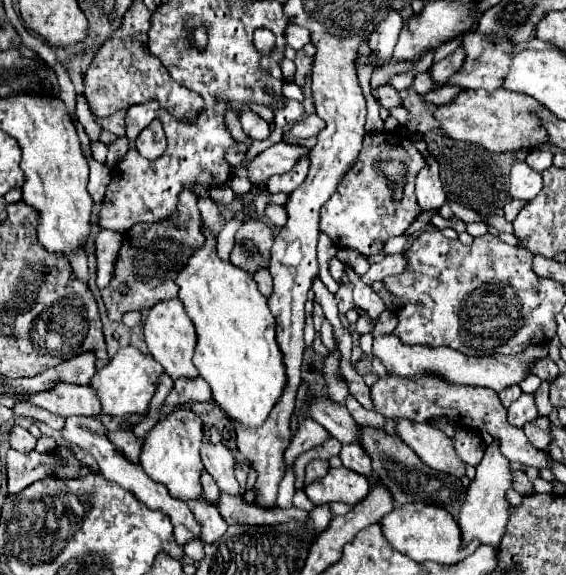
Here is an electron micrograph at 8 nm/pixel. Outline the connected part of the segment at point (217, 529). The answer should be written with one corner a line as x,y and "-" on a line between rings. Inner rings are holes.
197,501
197,503
187,503
187,505
203,529
203,541
205,543
217,541
227,531
227,523
223,521
219,511
211,503

